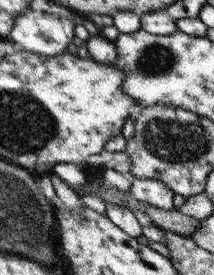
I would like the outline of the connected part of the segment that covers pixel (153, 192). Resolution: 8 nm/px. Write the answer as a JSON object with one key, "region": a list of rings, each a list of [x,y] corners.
{"region":[[[133,177],[130,182],[131,186],[129,186],[127,192],[135,200],[139,200],[155,208],[167,209],[169,211],[174,209],[172,203],[174,193],[169,191],[169,188],[160,180]]]}

